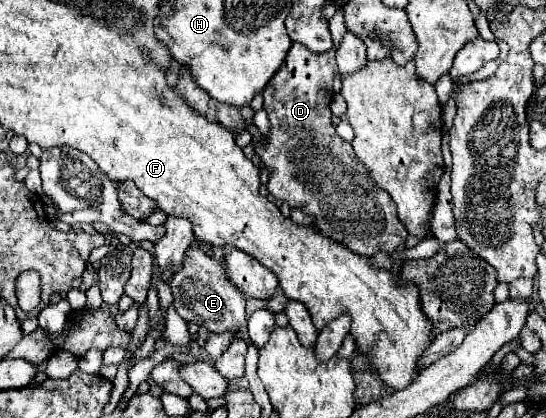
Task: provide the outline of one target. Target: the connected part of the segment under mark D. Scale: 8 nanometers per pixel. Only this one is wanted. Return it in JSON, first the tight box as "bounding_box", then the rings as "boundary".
{"bounding_box":[252,43,408,257],"boundary":[[[292,43],[282,67],[262,91],[270,131],[264,143],[252,141],[256,155],[270,171],[268,191],[292,209],[314,217],[314,229],[352,253],[370,257],[376,251],[392,253],[408,237],[396,217],[392,197],[370,181],[368,169],[356,159],[354,149],[332,125],[330,101],[336,71],[334,49],[312,53],[302,43]]]}

